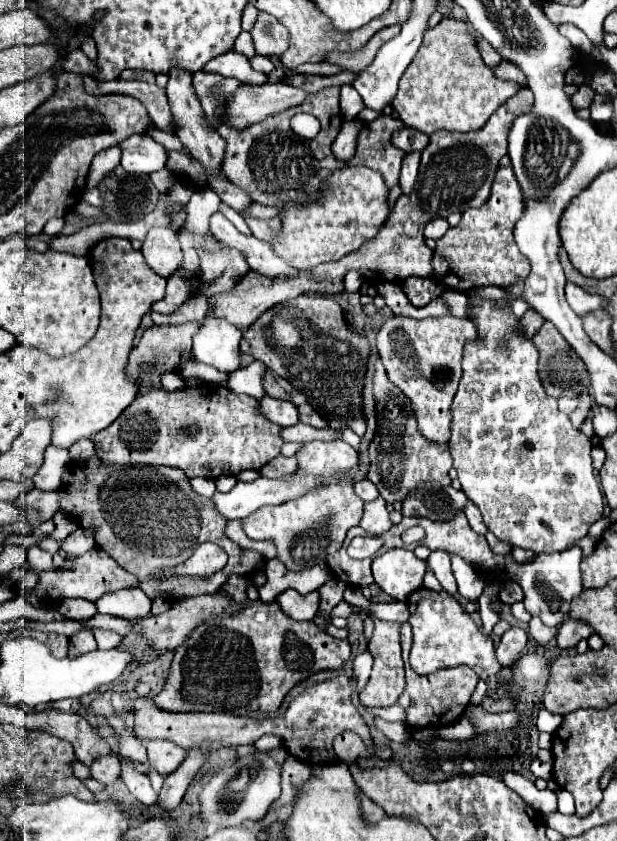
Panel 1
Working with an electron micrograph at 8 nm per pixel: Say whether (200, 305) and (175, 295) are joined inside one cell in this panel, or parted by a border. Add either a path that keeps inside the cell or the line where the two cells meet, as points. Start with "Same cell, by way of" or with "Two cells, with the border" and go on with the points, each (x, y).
Two cells, with the border (152, 310), (165, 315), (173, 314), (176, 310), (180, 309), (180, 306), (186, 300), (201, 293)

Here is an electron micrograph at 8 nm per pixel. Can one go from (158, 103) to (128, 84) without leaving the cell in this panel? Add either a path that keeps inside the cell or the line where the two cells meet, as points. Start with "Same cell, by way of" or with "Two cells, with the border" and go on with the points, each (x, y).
Same cell, by way of (144, 97)

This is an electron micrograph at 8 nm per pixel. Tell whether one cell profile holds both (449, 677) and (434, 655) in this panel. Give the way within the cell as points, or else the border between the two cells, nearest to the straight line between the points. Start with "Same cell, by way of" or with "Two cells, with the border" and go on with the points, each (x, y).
Two cells, with the border (442, 669), (459, 665), (470, 666), (472, 670), (476, 671), (476, 674), (481, 679)

